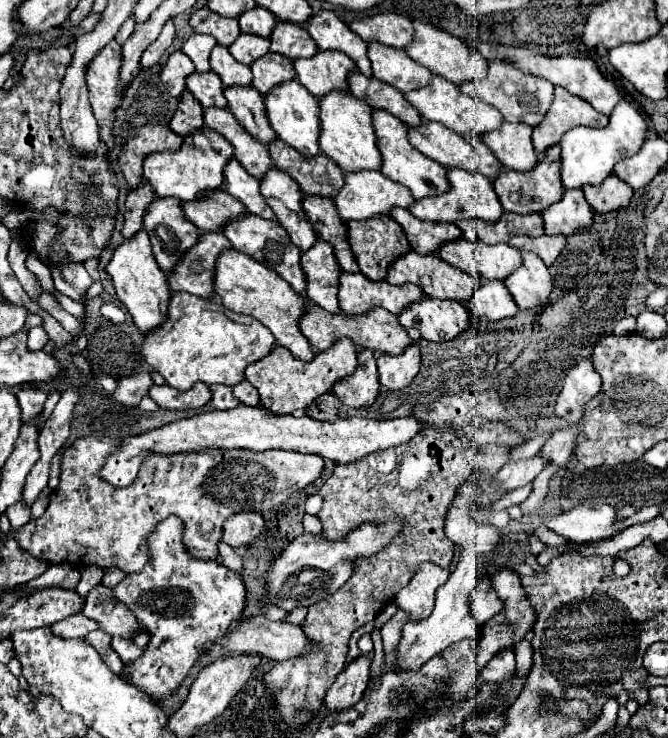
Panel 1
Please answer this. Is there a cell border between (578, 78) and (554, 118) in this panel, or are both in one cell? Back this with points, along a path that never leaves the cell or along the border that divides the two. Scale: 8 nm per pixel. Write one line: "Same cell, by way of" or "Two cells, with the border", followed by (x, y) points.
Two cells, with the border (554, 86), (563, 87), (569, 93), (590, 103), (599, 113), (608, 116)

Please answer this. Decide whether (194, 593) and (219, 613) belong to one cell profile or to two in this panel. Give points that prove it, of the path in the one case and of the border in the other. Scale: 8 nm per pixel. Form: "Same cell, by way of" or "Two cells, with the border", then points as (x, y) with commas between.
Same cell, by way of (220, 611)

